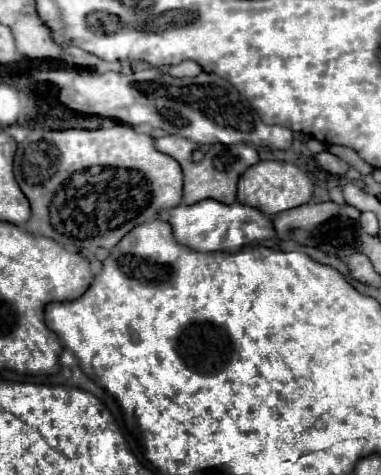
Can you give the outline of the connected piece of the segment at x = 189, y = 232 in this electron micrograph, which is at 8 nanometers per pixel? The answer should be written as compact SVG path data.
M202 200L200 204L192 206L176 206L170 208L168 212L168 224L172 226L172 234L178 240L178 244L192 248L196 252L238 252L242 246L264 240L264 238L274 238L276 232L272 228L272 222L268 216L264 216L260 210L244 206L244 204L222 204L218 200Z

